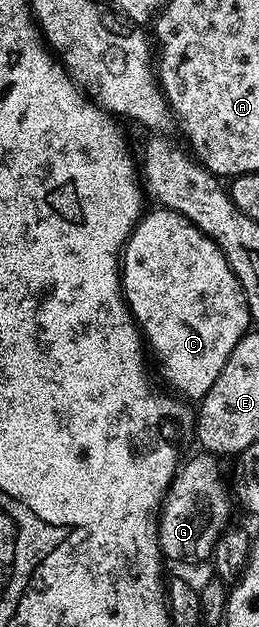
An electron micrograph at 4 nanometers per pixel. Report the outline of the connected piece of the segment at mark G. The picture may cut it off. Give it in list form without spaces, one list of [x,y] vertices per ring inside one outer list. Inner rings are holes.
[[[198,452],[198,455],[195,458],[190,458],[179,465],[174,479],[170,481],[170,487],[166,490],[166,497],[162,499],[162,509],[157,515],[158,519],[158,547],[162,549],[163,559],[169,560],[170,558],[174,562],[206,562],[207,559],[211,557],[211,554],[214,551],[214,546],[217,543],[217,540],[225,531],[227,527],[231,525],[232,520],[230,520],[230,502],[232,506],[232,494],[228,489],[227,483],[226,486],[222,483],[222,470],[218,467],[219,459],[213,454],[207,454],[205,452]]]

